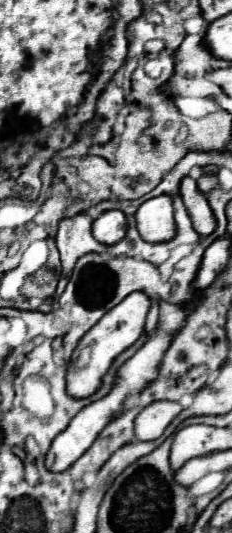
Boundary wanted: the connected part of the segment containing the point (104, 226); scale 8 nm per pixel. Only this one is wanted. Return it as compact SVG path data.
M118 210L100 214L92 224L92 234L98 242L112 246L126 236L126 216Z

